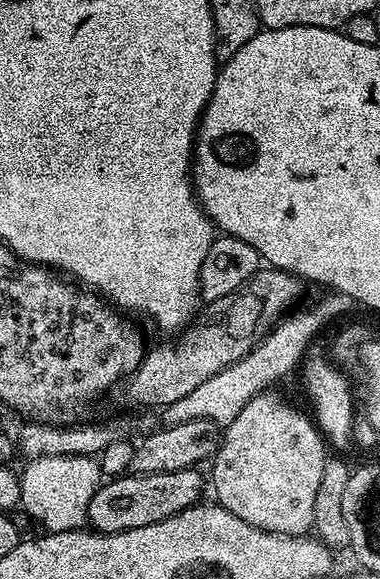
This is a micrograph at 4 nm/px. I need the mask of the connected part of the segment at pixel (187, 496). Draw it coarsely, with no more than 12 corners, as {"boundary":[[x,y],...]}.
{"boundary":[[200,469],[102,481],[98,534],[159,524],[201,498]]}

